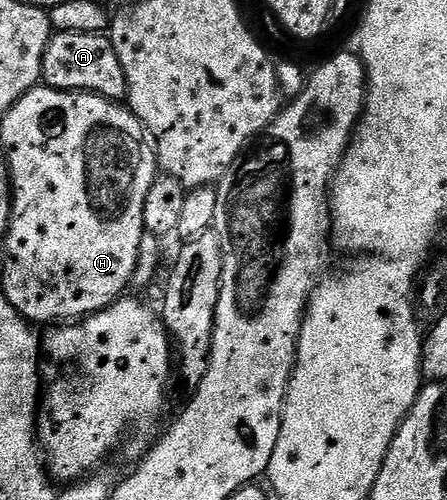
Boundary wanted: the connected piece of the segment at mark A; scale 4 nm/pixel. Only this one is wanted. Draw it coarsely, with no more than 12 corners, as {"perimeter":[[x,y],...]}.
{"perimeter":[[52,32],[49,89],[122,102],[127,80],[110,36]]}

